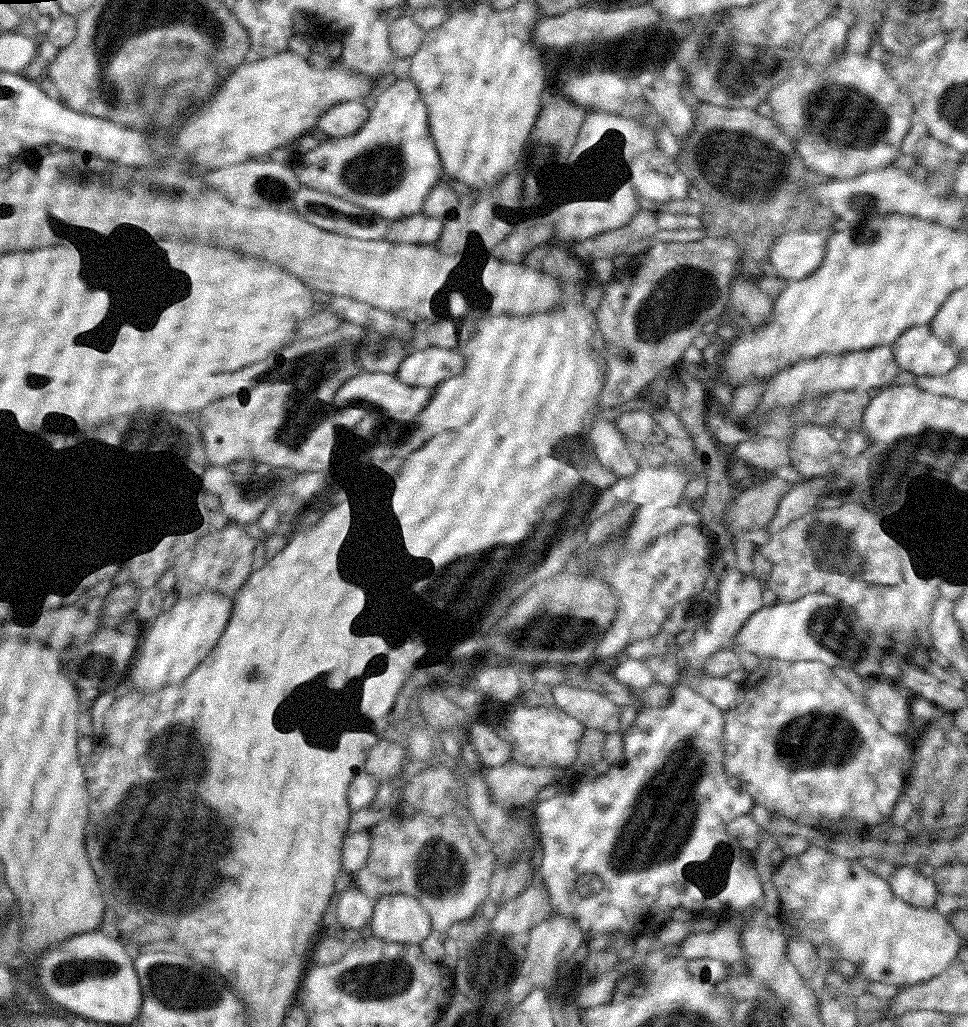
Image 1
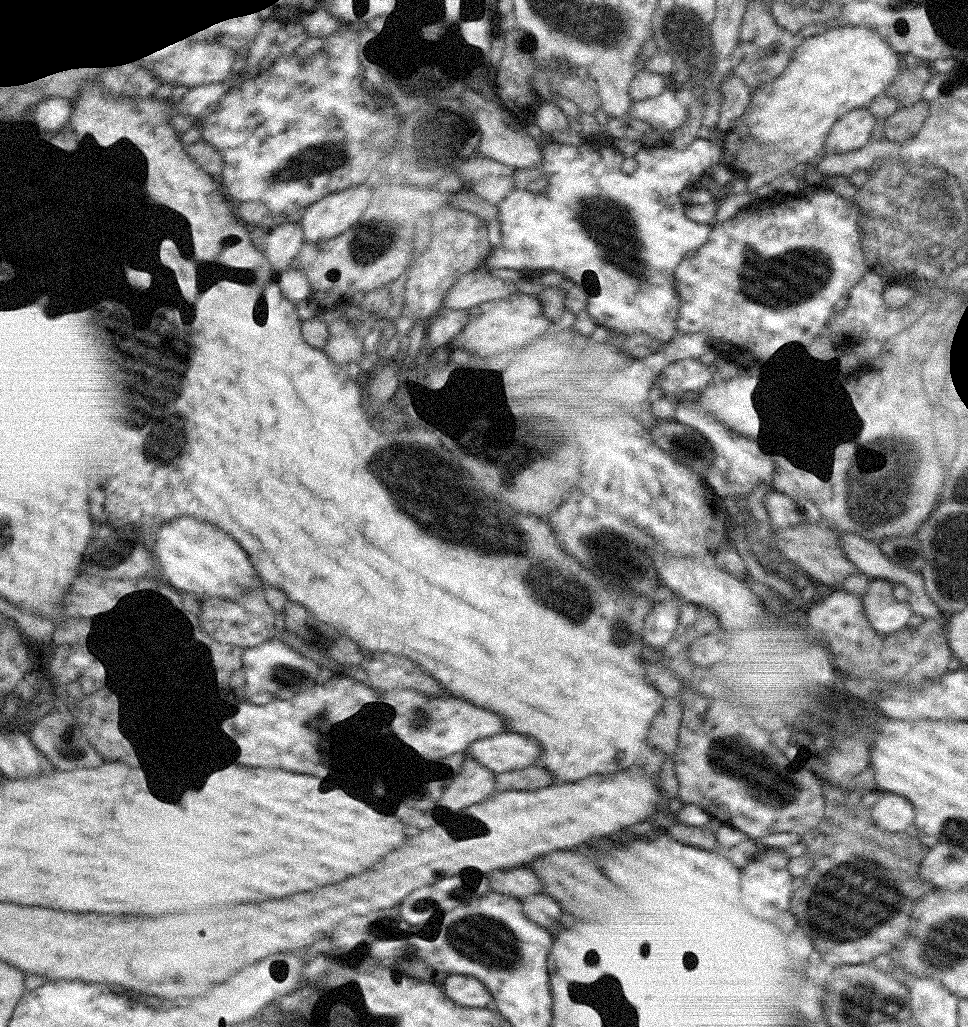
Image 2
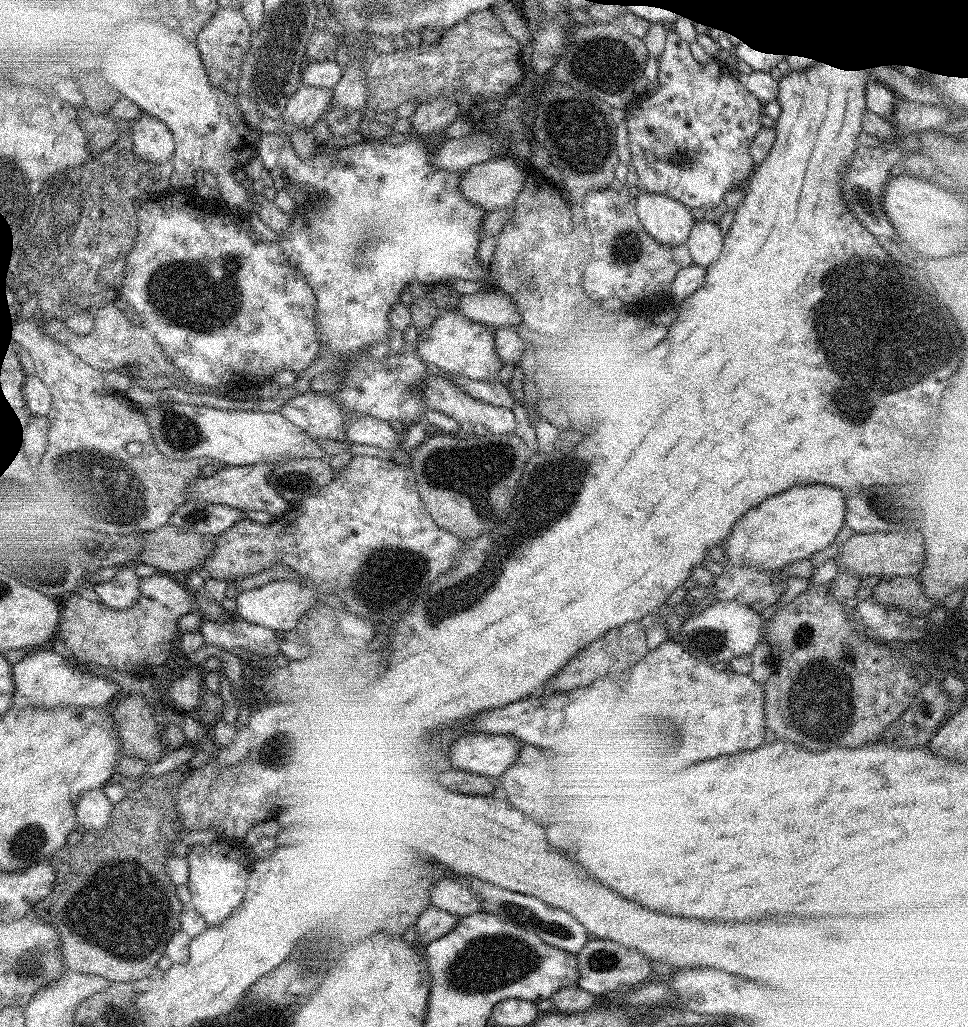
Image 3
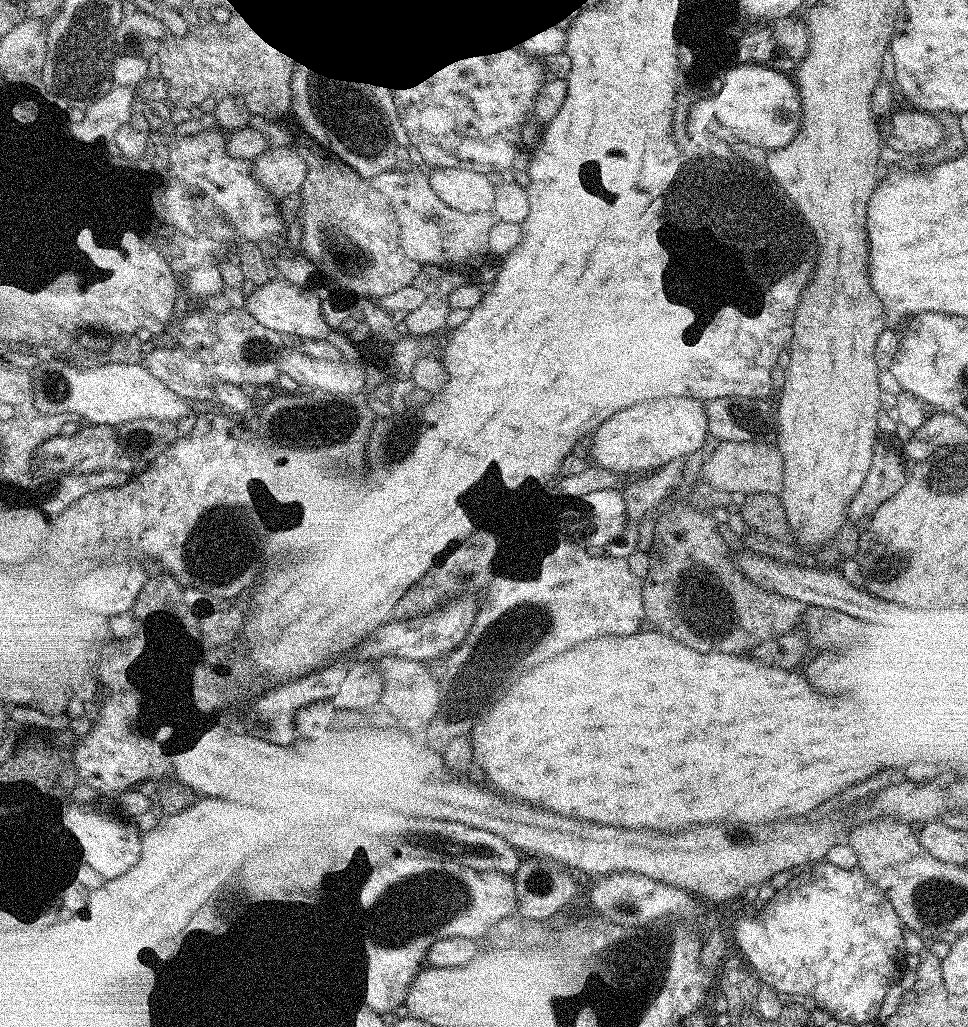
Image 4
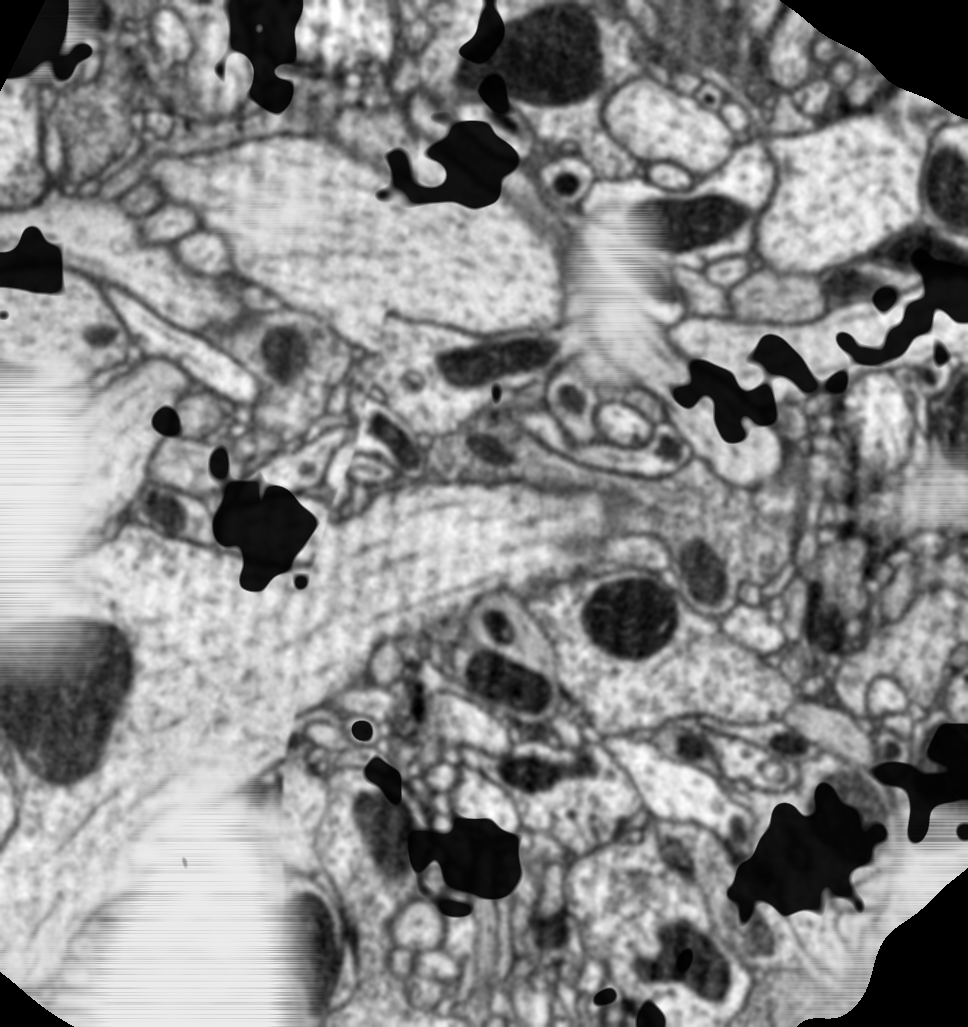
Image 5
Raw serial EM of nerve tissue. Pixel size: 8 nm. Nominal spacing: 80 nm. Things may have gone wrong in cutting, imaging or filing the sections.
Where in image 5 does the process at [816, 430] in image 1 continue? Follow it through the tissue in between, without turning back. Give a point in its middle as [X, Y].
[883, 695]

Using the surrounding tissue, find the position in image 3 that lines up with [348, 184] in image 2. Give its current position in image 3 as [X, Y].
[658, 186]

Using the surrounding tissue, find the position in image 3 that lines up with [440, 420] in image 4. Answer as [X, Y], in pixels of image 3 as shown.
[590, 475]

